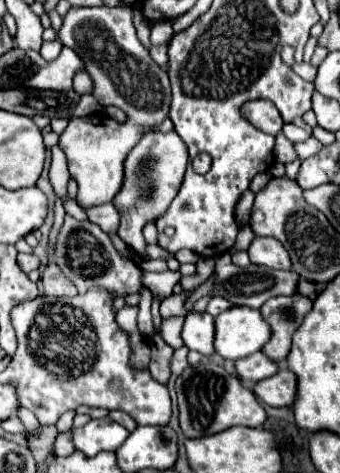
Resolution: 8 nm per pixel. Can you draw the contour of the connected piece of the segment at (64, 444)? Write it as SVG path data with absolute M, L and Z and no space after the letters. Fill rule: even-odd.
M70 429L70 431L64 431L56 437L54 453L56 455L70 455L72 451L74 451L74 447L72 447L72 429Z

